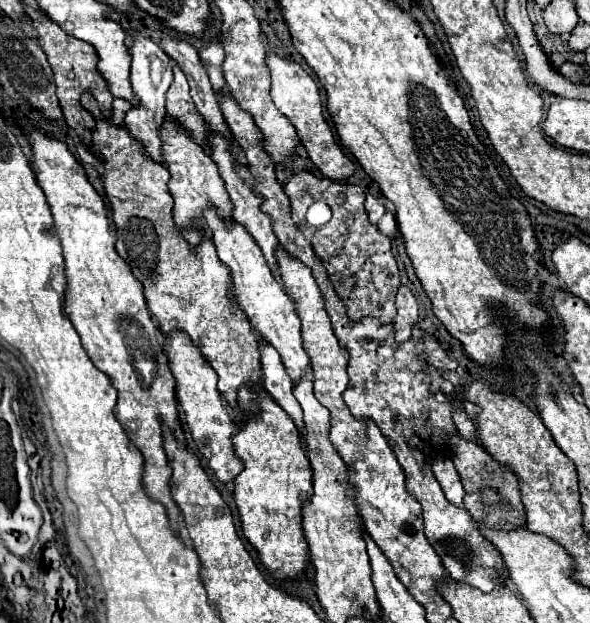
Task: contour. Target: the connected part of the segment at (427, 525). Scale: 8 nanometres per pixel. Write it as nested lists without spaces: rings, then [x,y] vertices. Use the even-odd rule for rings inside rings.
[[[399,439],[397,443],[399,445],[393,447],[393,451],[397,455],[399,465],[405,471],[407,489],[417,497],[417,501],[423,507],[425,537],[431,543],[431,547],[435,549],[435,553],[441,557],[443,567],[447,569],[449,577],[459,583],[469,583],[471,587],[475,587],[483,593],[491,593],[501,581],[505,581],[509,577],[503,559],[499,557],[499,551],[481,535],[479,525],[471,519],[471,515],[463,507],[455,507],[445,499],[437,479],[433,477],[431,463],[423,457],[423,453],[405,445],[405,439],[403,441]]]

